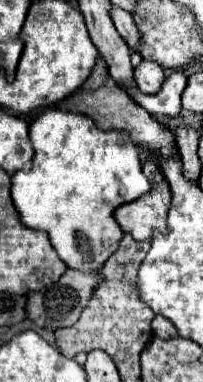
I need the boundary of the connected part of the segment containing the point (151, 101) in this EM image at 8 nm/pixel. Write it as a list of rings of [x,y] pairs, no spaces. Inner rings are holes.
[[[175,71],[165,79],[165,83],[163,83],[163,87],[161,87],[161,91],[157,95],[143,95],[137,87],[135,87],[135,93],[131,93],[131,95],[151,115],[177,117],[183,111],[181,93],[183,93],[185,85],[187,85],[187,75]]]

